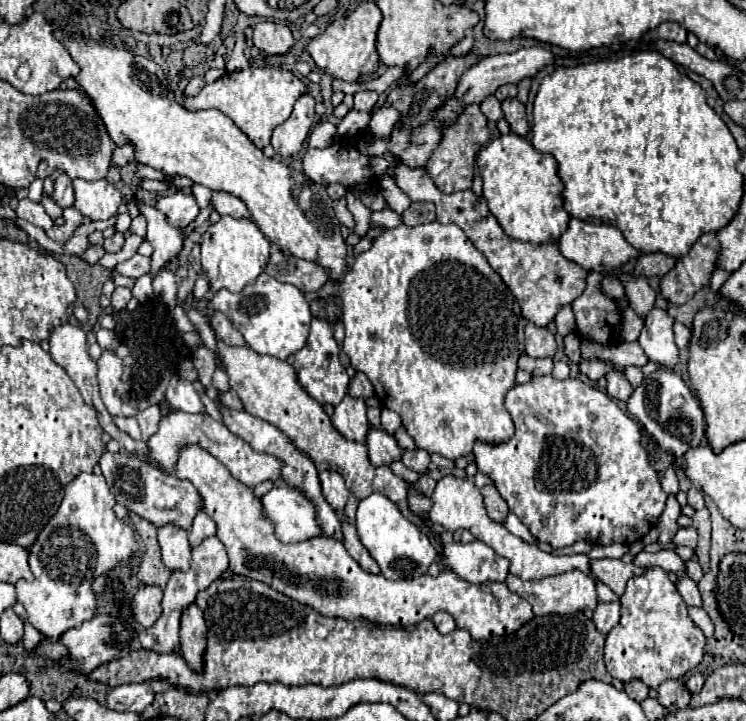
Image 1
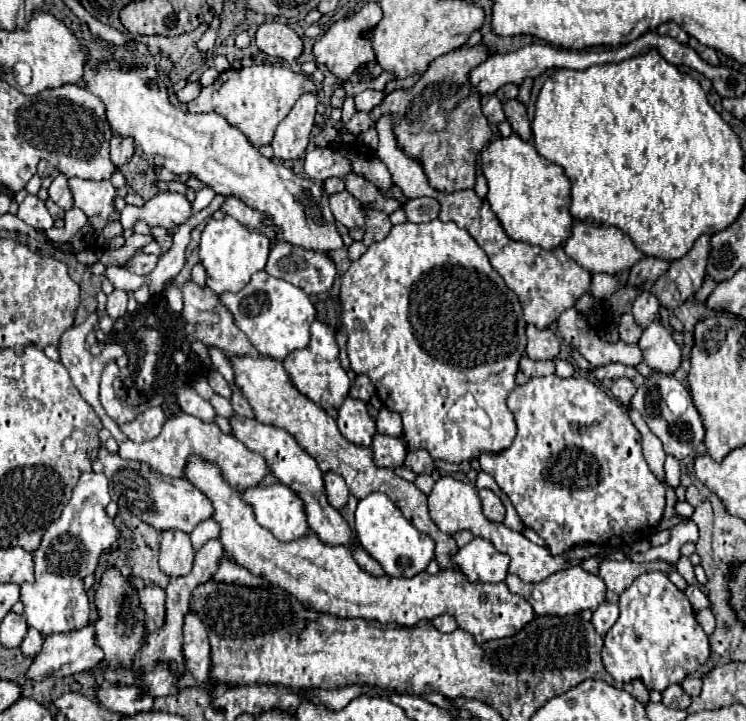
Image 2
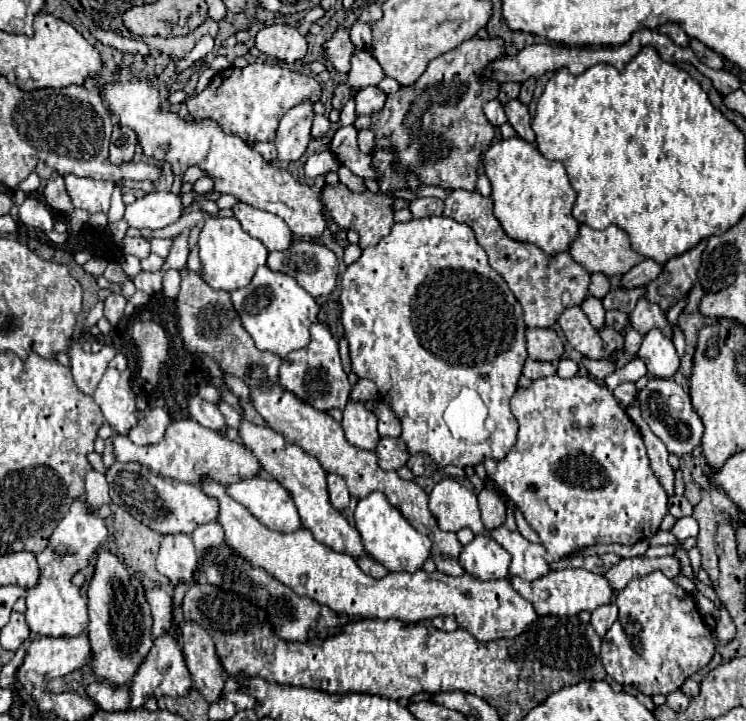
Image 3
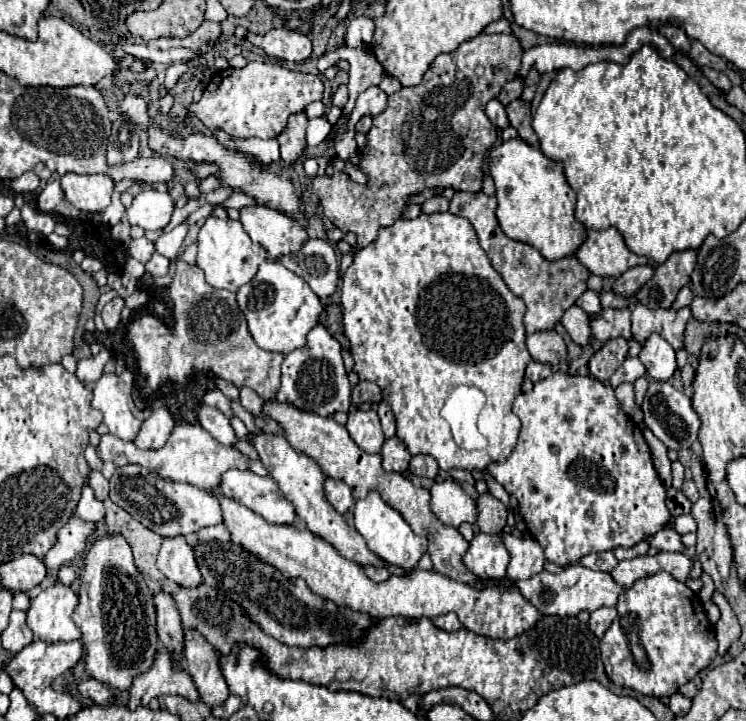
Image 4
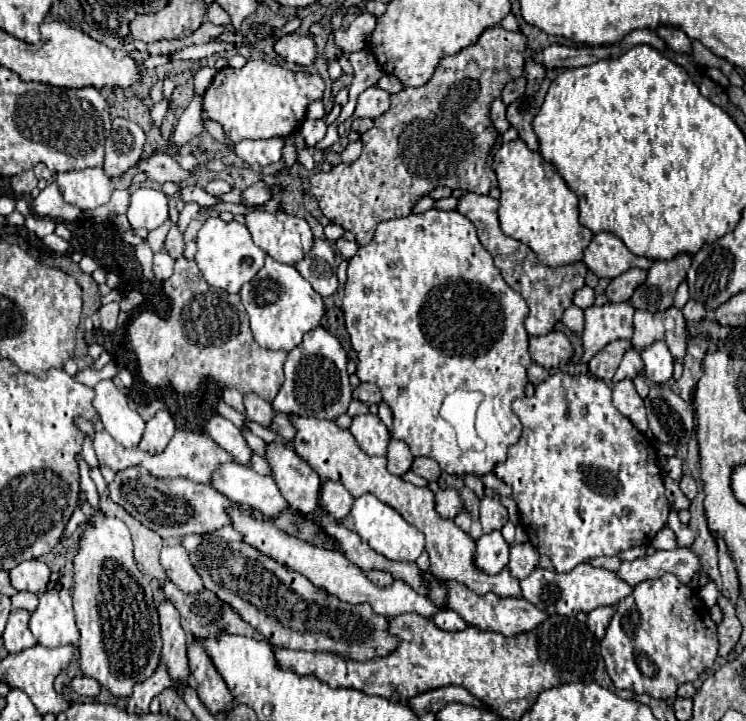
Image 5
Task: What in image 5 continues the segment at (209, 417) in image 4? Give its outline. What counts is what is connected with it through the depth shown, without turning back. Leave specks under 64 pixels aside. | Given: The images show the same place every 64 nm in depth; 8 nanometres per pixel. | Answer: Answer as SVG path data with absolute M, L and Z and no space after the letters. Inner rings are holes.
M212 416L206 424L206 432L212 436L212 440L224 448L238 464L250 466L252 460L252 448L244 440L242 432L226 418L222 416Z

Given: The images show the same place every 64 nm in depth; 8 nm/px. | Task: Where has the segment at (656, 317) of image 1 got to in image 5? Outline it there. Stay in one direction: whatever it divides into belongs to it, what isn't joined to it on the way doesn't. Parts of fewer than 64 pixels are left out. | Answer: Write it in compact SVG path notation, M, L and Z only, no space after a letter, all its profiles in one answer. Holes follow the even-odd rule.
M654 342L650 348L642 350L644 378L652 384L664 384L672 378L674 358L664 342Z

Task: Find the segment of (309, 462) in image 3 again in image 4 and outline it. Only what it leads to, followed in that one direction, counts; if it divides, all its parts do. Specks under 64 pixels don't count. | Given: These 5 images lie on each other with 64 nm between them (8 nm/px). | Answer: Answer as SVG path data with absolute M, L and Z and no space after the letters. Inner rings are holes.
M258 434L258 436L252 436L252 438L254 438L252 446L258 450L258 454L262 458L262 464L266 466L266 470L270 472L270 476L274 478L274 482L278 484L278 488L282 490L282 494L294 504L298 518L310 528L310 532L322 536L344 558L354 560L360 566L384 566L384 568L388 568L390 574L396 574L396 576L408 574L406 568L396 568L396 566L384 564L384 560L380 560L376 554L372 554L368 550L368 546L366 546L366 540L356 532L356 528L350 528L344 522L344 518L326 502L326 498L324 498L324 474L322 474L322 470L318 468L318 464L312 458L296 452L288 444L288 440L284 436Z

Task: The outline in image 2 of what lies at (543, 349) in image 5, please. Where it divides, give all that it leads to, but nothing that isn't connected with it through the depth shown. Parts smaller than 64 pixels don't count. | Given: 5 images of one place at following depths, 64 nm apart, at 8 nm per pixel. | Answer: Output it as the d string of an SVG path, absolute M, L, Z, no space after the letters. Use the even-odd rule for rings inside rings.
M526 326L528 346L526 354L532 360L554 360L560 352L560 342L552 330L540 330L536 326Z

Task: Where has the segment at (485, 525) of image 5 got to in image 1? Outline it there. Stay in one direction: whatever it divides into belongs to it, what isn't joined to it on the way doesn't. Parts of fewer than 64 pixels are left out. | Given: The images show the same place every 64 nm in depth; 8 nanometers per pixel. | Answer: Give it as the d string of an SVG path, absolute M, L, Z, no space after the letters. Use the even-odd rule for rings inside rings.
M484 486L482 490L482 496L484 496L484 506L486 506L486 512L488 516L494 520L494 522L500 522L504 524L506 520L506 514L508 514L508 504L506 500L500 496L500 492L496 490L496 486Z

